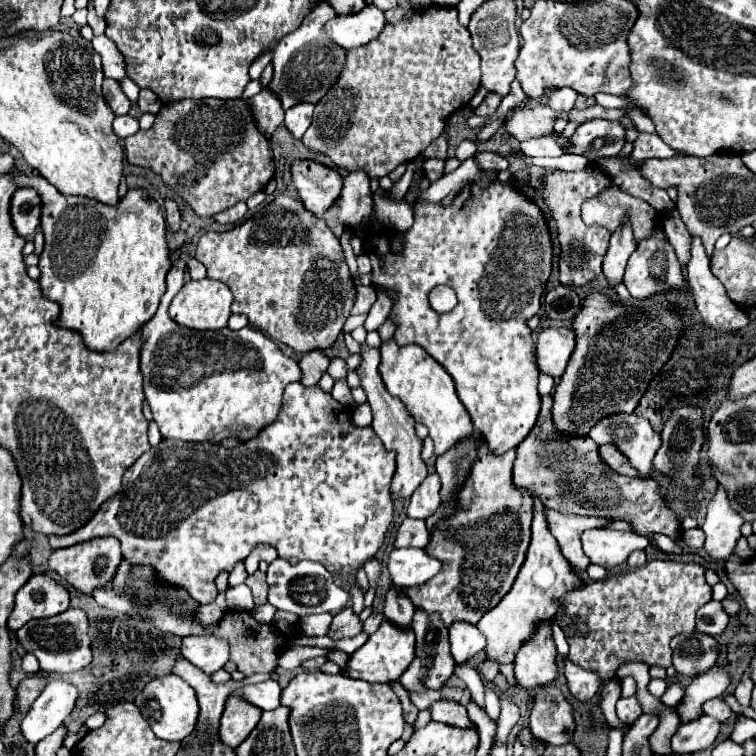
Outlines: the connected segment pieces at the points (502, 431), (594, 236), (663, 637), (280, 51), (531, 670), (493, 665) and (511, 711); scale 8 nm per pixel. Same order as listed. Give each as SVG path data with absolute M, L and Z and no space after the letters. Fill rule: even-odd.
M469 183L461 189L461 193L453 199L453 205L451 207L441 207L441 203L435 203L435 205L421 205L417 211L415 211L415 223L409 231L403 233L405 235L405 249L401 255L395 255L391 251L391 239L383 241L379 237L373 237L373 235L367 235L365 237L365 247L367 247L367 255L373 259L373 285L375 287L381 287L385 289L391 297L393 297L393 309L391 309L391 317L393 321L397 323L397 331L395 331L395 341L399 345L407 345L407 343L415 343L419 347L423 347L433 359L437 359L445 371L453 377L455 381L455 389L457 389L457 395L461 399L461 403L465 405L465 409L469 411L471 415L471 421L473 421L473 427L483 435L483 439L487 441L489 449L495 453L495 455L503 455L505 451L509 449L515 449L527 435L529 431L533 429L535 421L537 421L537 415L539 415L539 407L541 407L541 397L537 393L537 377L539 377L539 369L537 369L537 363L535 363L535 357L533 357L533 337L531 337L531 329L527 325L527 321L537 315L539 307L541 307L541 295L545 291L545 283L551 275L551 255L553 255L553 249L551 249L551 235L549 235L549 227L545 223L545 217L541 213L541 209L531 203L529 199L525 199L525 195L521 195L511 183L503 185L503 183L493 183L489 189L481 191L475 183ZM437 285L451 285L457 293L457 307L449 313L437 313L429 307L429 291Z
M587 165L585 171L551 171L541 175L541 187L537 195L541 197L547 217L557 225L557 245L559 245L559 283L561 285L585 285L601 273L601 263L609 247L611 233L599 225L585 225L581 221L581 205L585 199L603 193L611 185L611 177L605 177L597 165Z
M651 561L635 571L593 581L567 593L561 603L557 621L563 623L563 631L569 643L569 657L583 669L595 669L603 677L613 679L621 663L643 661L647 665L671 665L671 639L679 633L693 633L695 613L701 605L711 601L711 587L705 583L705 571L697 563L681 565L675 561Z
M321 1L313 11L303 19L301 27L281 39L281 43L273 51L273 79L267 85L271 93L277 93L283 109L289 109L299 103L317 103L331 89L331 85L345 69L347 51L339 45L333 45L329 37L325 37L325 21L336 16L334 9Z
M539 621L533 637L515 655L515 677L523 687L541 687L557 677L557 653L549 625L551 621Z
M485 660L479 664L478 668L481 670L483 677L488 681L493 681L499 673L499 664L497 661Z
M501 699L501 715L497 719L497 733L495 733L495 741L507 741L509 731L513 729L513 725L519 721L519 707L511 703L511 699Z

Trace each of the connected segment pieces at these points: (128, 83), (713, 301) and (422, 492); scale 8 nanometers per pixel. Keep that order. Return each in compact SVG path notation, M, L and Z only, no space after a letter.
M121 79L119 81L119 85L121 85L121 89L127 93L127 99L131 101L131 103L135 103L137 101L137 97L139 97L139 87L137 87L137 83L133 83L131 79Z
M691 237L691 251L689 253L691 253L691 257L689 257L689 263L685 267L685 279L687 279L687 287L689 287L689 293L693 297L695 309L699 311L703 321L711 329L723 331L723 333L747 327L751 323L751 319L741 309L737 309L737 305L727 297L725 287L721 285L721 281L717 281L717 277L711 273L711 269L709 269L709 255L705 253L705 247L701 245L699 237Z
M437 473L427 475L427 479L411 495L411 501L409 501L409 507L407 507L407 517L411 517L411 519L431 517L441 505L439 489L441 489L441 481L439 481Z

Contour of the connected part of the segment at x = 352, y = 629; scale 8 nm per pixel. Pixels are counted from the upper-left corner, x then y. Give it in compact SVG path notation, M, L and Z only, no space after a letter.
M345 607L333 617L333 625L331 625L327 637L337 641L337 639L343 639L343 637L353 637L361 631L363 631L363 623L359 621L359 617L353 613L351 607Z

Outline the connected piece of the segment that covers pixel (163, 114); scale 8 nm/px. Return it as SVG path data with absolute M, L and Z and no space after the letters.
M245 99L221 101L177 101L165 105L155 119L155 125L149 131L137 131L125 139L127 161L137 167L151 169L157 173L165 185L169 185L181 199L185 199L199 217L213 217L219 211L233 207L239 201L247 201L253 193L261 191L267 181L275 175L273 157L265 135L261 135L251 117L249 105Z

